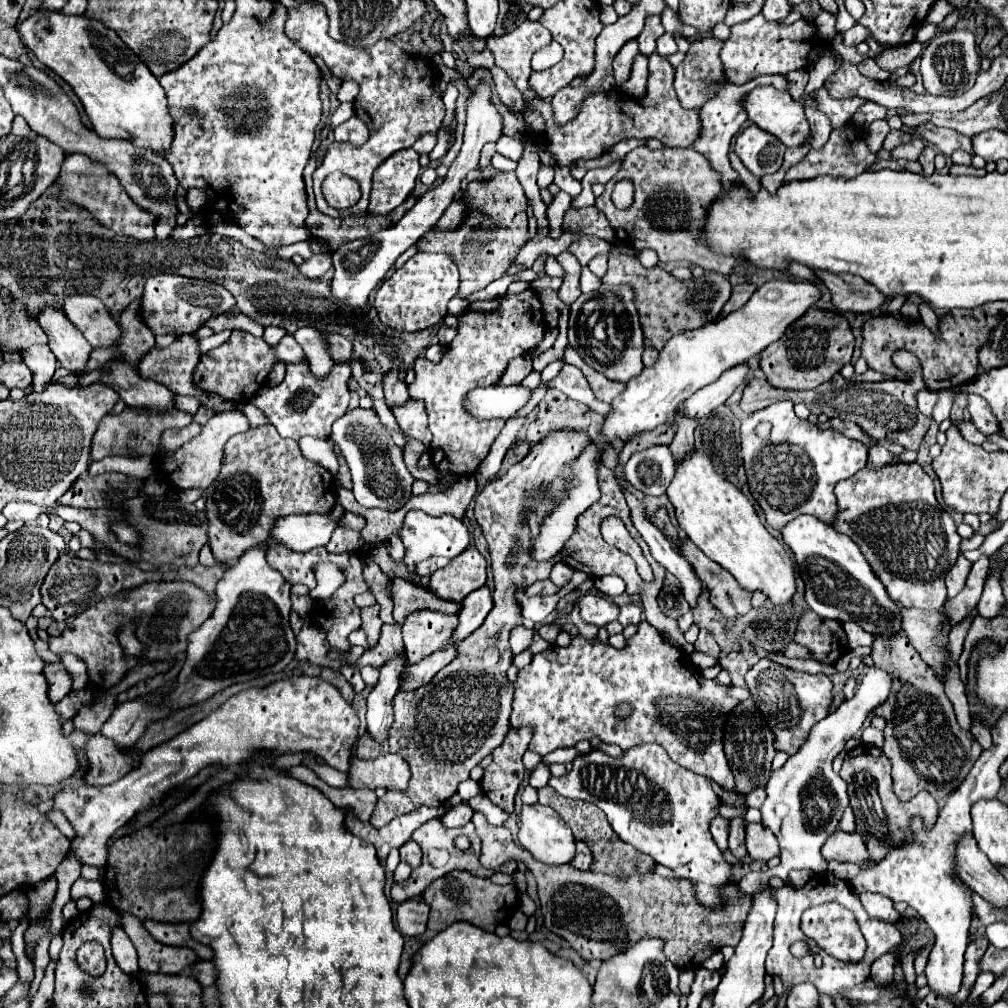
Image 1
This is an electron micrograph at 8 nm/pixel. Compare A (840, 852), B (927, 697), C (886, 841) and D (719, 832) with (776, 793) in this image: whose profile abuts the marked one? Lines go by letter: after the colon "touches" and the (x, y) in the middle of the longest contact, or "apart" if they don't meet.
A: touches (823, 843)
B: touches (890, 684)
C: touches (846, 787)
D: apart

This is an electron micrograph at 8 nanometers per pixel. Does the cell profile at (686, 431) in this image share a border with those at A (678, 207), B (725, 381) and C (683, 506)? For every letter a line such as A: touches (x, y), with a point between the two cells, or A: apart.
A: apart
B: touches (690, 415)
C: touches (685, 454)

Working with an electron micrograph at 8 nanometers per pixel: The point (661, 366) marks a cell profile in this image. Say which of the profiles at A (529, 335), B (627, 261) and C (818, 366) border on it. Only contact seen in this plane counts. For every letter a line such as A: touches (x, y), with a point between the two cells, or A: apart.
A: apart
B: touches (689, 330)
C: touches (787, 329)

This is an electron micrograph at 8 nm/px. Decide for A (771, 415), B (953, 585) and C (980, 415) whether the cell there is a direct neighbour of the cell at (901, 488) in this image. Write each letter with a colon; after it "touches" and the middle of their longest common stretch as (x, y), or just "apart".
A: touches (834, 489)
B: touches (946, 573)
C: apart

